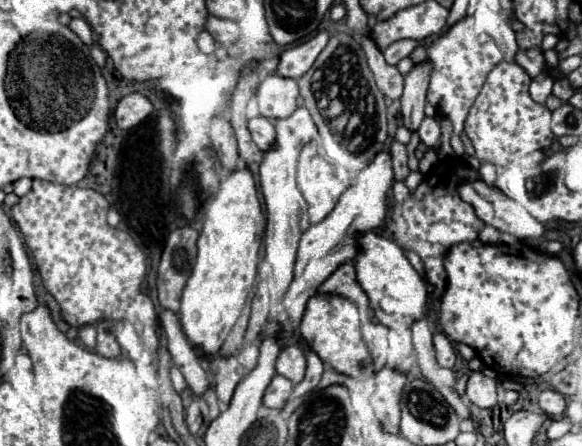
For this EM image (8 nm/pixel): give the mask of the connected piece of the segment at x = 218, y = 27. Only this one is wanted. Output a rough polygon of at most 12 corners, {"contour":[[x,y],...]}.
{"contour":[[208,16],[204,30],[220,44],[238,36],[232,20]]}

